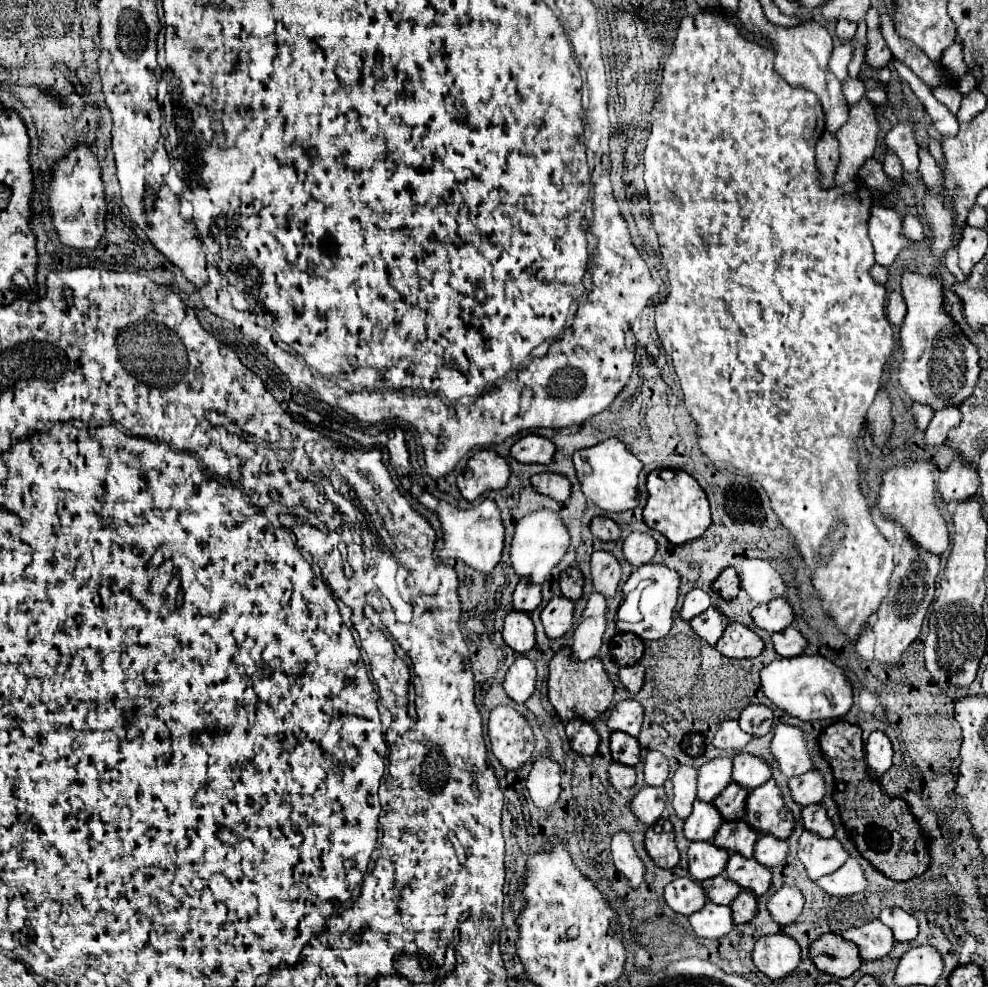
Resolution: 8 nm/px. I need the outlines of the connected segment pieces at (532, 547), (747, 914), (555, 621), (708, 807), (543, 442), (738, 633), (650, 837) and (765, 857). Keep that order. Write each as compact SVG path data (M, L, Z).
M550 509L532 511L530 515L522 517L516 523L516 533L510 549L512 567L520 577L530 577L530 583L544 583L550 571L562 561L568 547L570 547L570 533L564 521L560 519L558 511L550 511Z
M740 891L738 897L732 901L732 917L734 923L750 921L758 911L758 897L750 895L750 891Z
M554 597L550 603L542 609L542 623L546 629L546 635L550 639L562 637L566 631L572 629L572 619L574 619L574 601Z
M694 803L694 811L684 823L684 835L690 841L712 841L718 827L724 823L722 815L714 811L714 803Z
M524 435L512 447L512 457L516 457L522 463L550 463L552 455L552 441L540 435Z
M732 621L716 647L726 657L756 657L764 651L764 641L740 621Z
M670 819L660 821L664 825L662 833L656 833L650 825L650 831L646 831L646 849L654 863L662 869L672 869L680 861L680 851L676 847L676 837L674 837L674 827Z
M760 835L754 851L754 859L758 859L766 867L774 867L784 863L788 857L788 841L774 839L774 835Z

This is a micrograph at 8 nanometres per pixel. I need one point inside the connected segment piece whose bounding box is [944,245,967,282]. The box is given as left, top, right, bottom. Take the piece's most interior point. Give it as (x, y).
(951, 258)

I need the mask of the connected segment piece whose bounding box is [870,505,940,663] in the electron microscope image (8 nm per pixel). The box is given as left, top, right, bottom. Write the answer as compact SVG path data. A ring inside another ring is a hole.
M872 505L870 513L876 527L882 531L884 537L892 541L894 547L894 571L890 577L890 591L886 599L882 599L882 607L878 607L876 619L872 623L872 629L876 633L876 659L880 663L896 663L902 657L904 649L922 631L922 621L934 599L934 581L940 571L940 555L922 551L922 547L912 545L910 535L902 531L900 523L894 523L892 519L882 519L882 515L878 515L878 507Z

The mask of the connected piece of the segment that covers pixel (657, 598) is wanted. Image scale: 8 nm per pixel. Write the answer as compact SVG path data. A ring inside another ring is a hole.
M646 563L642 567L636 567L630 575L630 579L624 583L622 591L628 593L632 591L642 579L654 579L654 585L650 585L644 593L642 593L642 601L640 601L640 611L644 615L644 619L640 623L624 623L624 621L618 621L616 627L620 631L630 631L634 635L638 635L640 639L648 641L648 639L662 639L668 635L668 631L672 629L672 623L674 623L674 607L676 607L676 601L678 601L678 595L680 595L680 575L678 571L672 571L670 567L666 565L660 565L660 563Z

